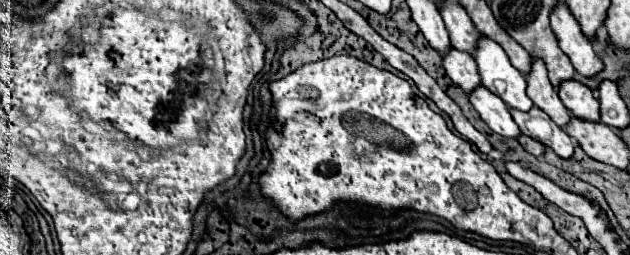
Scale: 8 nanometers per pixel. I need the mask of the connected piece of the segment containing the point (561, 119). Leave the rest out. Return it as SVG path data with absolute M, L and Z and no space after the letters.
M540 60L532 62L532 70L528 74L528 96L532 98L534 106L544 110L560 128L566 128L570 124L572 116L560 102L558 92L554 92L554 86L548 82L546 68Z

